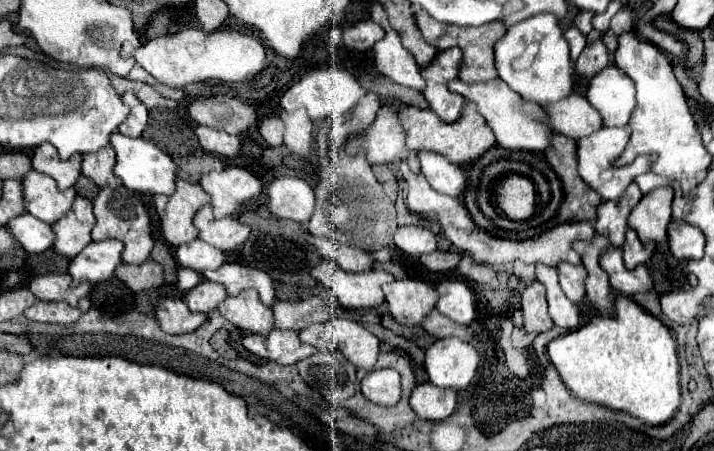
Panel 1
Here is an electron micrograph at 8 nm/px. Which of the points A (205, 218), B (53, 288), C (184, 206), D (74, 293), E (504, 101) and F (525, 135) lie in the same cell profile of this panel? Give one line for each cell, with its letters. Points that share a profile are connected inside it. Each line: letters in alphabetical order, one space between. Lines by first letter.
A
B D
C
E F

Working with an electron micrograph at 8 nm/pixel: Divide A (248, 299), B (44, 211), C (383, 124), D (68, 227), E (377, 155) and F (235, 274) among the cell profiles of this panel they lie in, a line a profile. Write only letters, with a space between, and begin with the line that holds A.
A
B
C E
D
F

